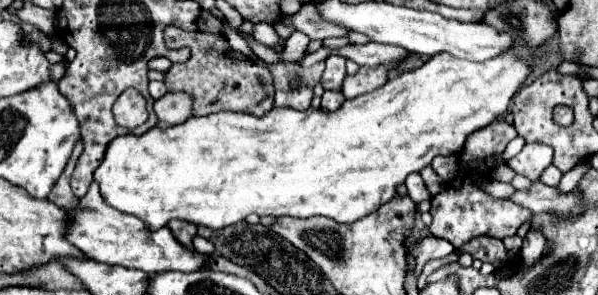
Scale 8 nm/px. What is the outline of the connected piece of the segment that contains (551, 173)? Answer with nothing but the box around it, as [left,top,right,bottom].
[539,164,561,186]

